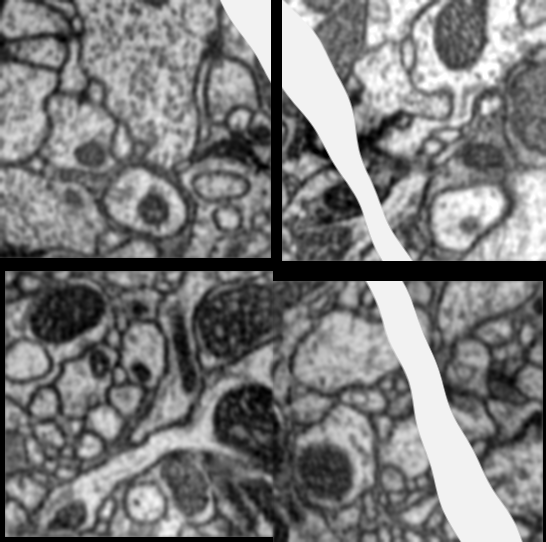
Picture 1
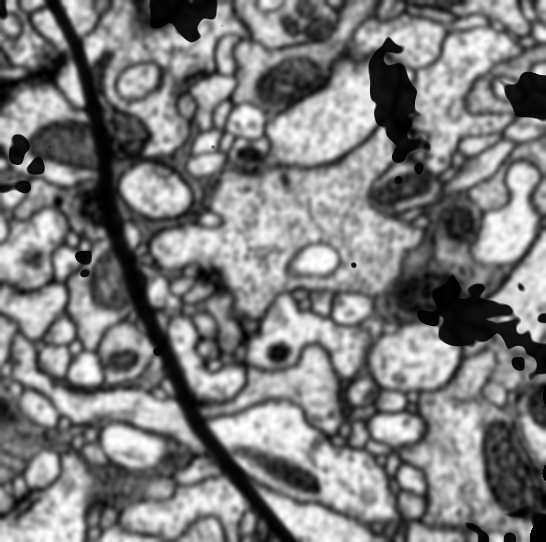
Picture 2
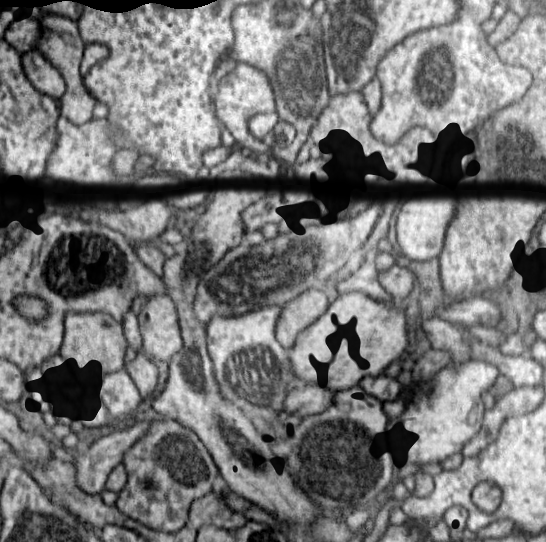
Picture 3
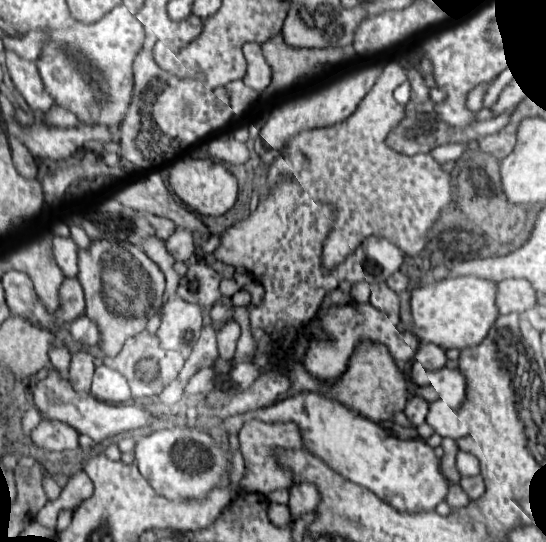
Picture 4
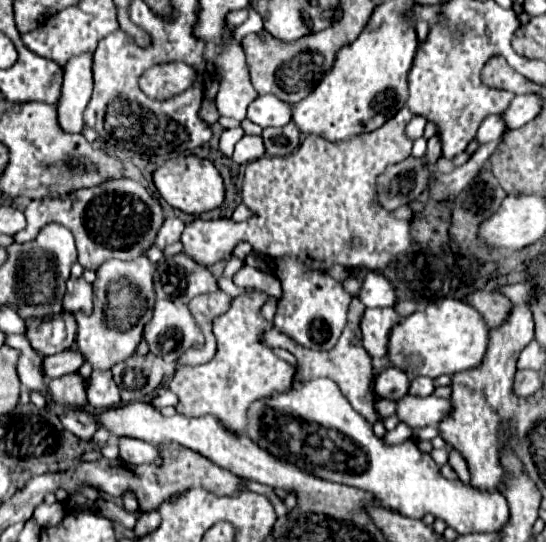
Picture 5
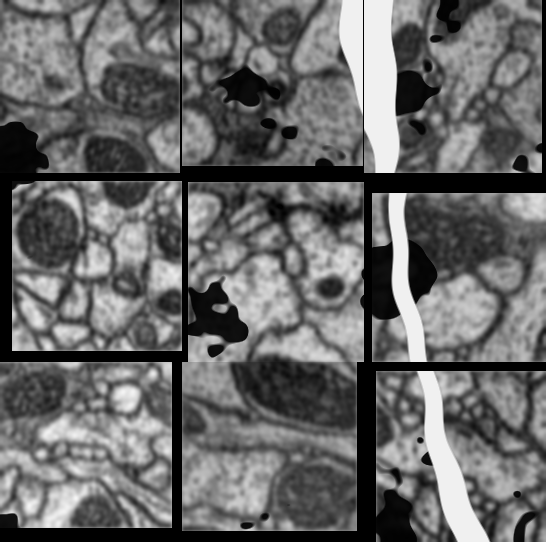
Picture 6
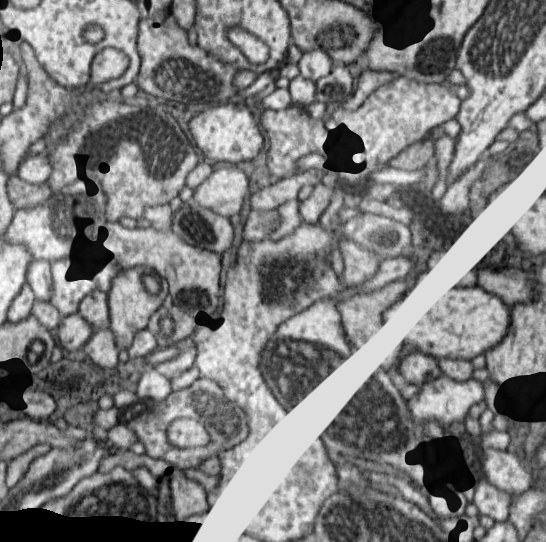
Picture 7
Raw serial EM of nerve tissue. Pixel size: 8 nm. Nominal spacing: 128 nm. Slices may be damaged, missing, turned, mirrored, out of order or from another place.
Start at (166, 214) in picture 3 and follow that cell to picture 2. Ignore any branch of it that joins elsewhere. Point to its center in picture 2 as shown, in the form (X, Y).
(269, 216)

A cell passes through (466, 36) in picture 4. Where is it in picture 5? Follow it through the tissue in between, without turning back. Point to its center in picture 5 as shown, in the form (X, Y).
(445, 86)

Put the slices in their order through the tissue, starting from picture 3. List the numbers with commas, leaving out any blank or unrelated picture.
3, 1, 7, 6, 5, 2, 4

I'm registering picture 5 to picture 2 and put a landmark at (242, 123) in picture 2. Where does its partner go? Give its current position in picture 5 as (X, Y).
(269, 115)

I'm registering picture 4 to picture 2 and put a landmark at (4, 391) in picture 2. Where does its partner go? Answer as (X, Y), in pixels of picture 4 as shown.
(30, 408)

